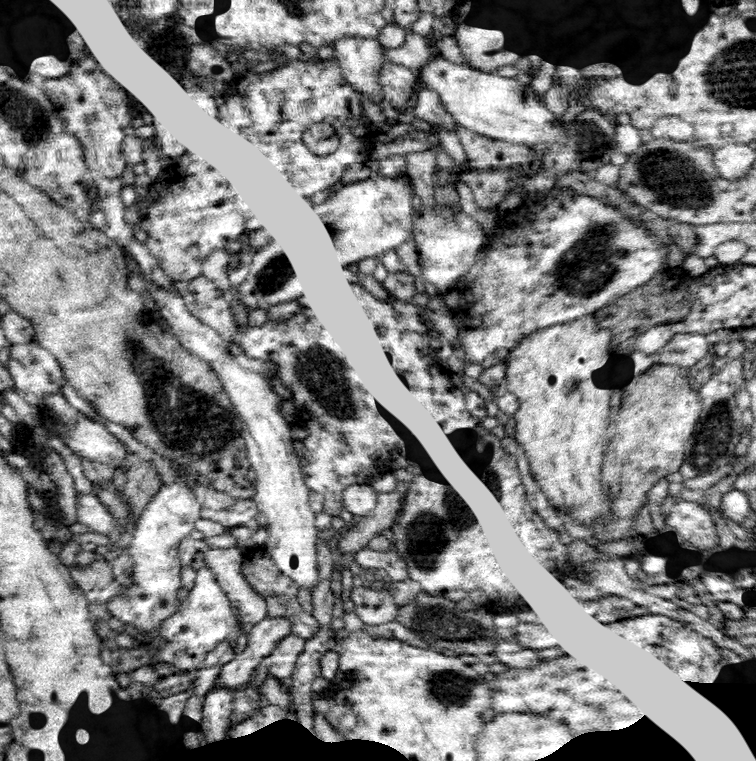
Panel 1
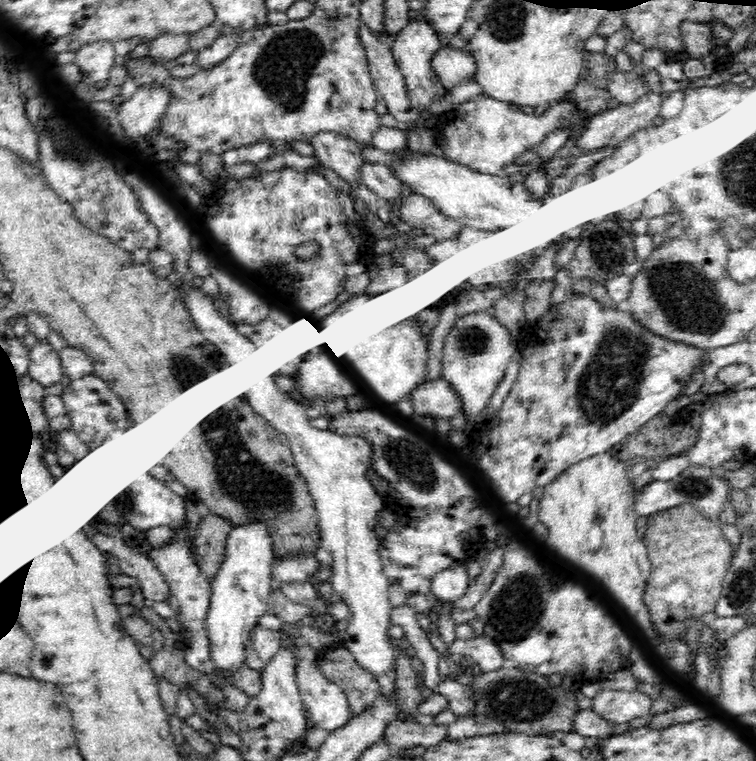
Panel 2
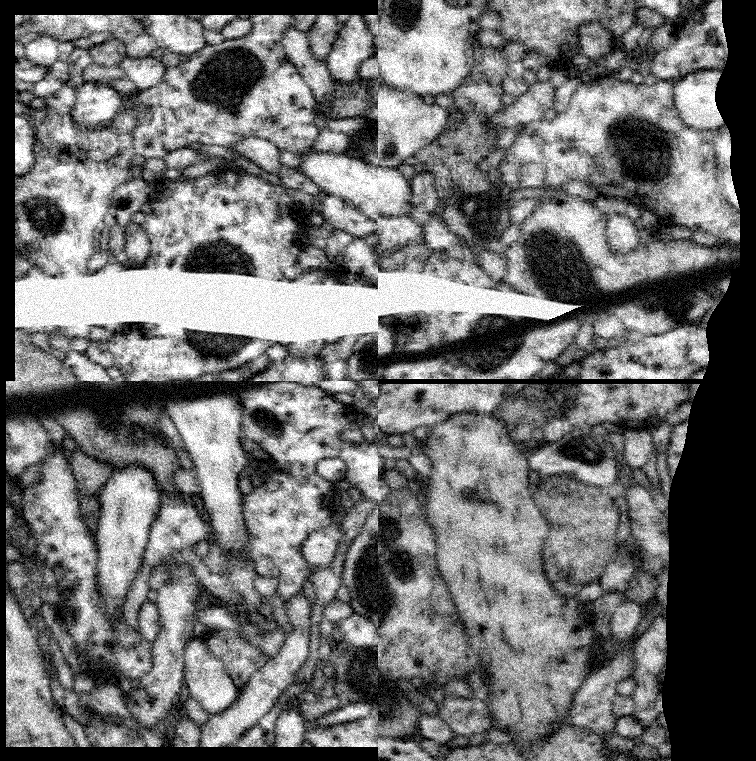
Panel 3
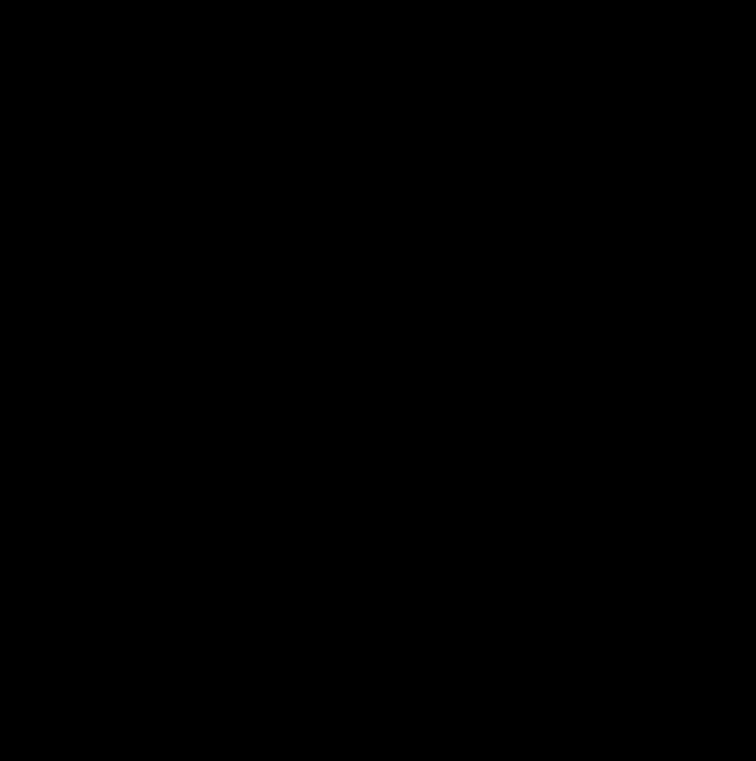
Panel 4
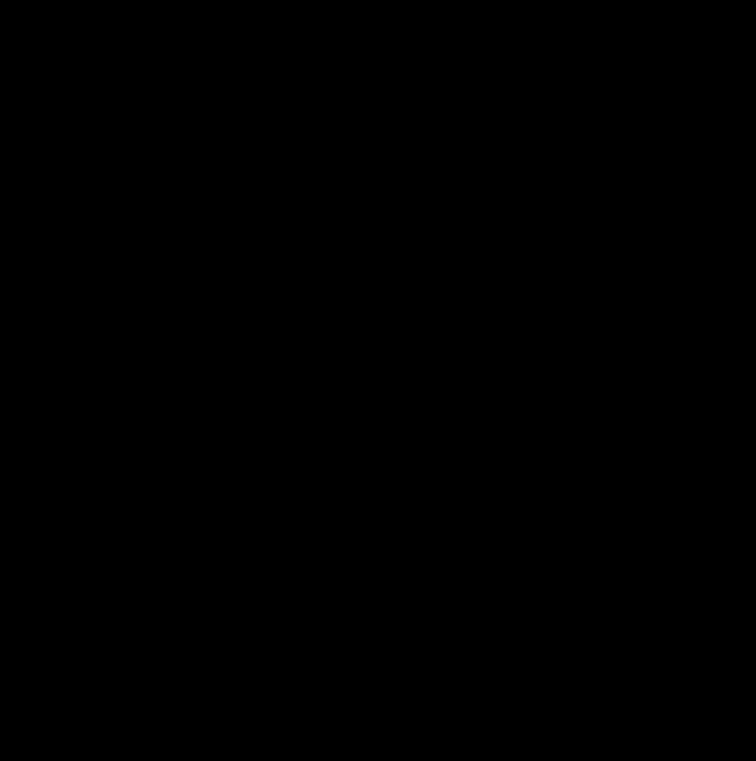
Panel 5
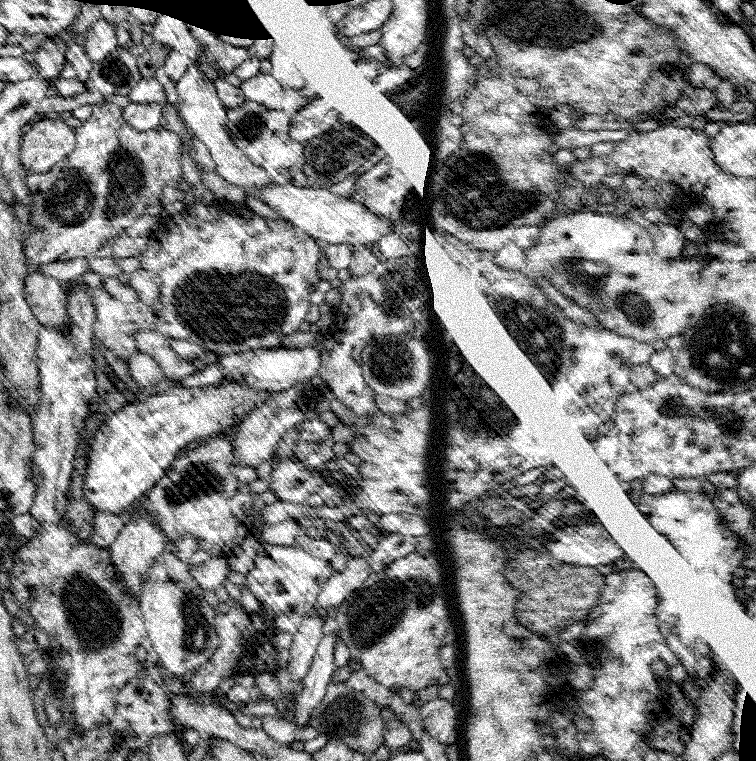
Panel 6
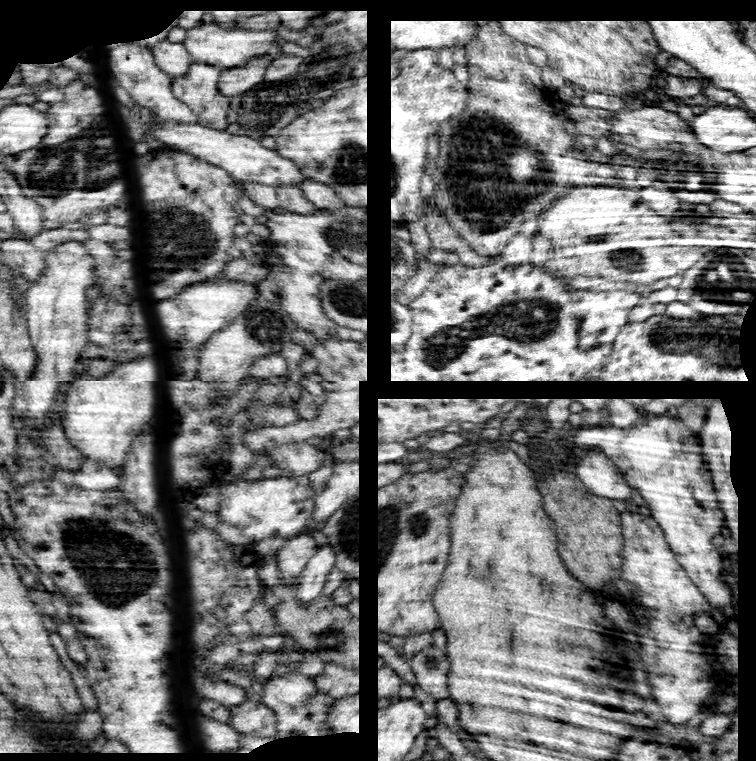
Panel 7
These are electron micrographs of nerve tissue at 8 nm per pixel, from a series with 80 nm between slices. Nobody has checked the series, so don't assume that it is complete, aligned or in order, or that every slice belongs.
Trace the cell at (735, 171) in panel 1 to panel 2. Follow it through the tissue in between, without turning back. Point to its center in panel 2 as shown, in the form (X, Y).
(746, 264)

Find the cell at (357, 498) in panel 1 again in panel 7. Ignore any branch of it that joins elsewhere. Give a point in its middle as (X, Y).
(347, 478)

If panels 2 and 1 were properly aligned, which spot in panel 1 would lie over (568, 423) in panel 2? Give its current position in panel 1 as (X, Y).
(543, 297)

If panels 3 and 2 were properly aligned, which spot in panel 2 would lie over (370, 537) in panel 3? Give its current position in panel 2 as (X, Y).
(509, 568)

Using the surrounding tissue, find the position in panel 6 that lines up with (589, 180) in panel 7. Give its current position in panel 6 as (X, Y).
(588, 201)

